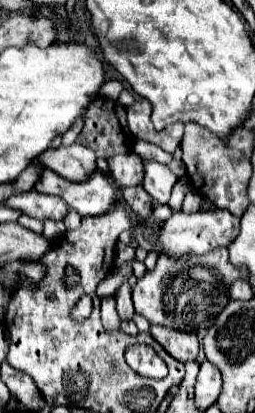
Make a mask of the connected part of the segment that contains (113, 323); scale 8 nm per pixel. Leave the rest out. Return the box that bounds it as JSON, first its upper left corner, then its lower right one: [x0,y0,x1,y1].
[102,298,120,330]

